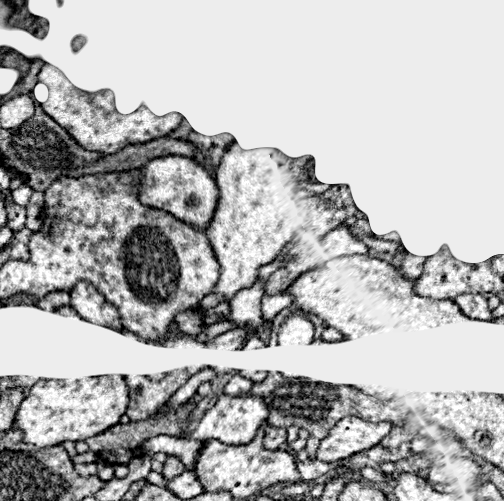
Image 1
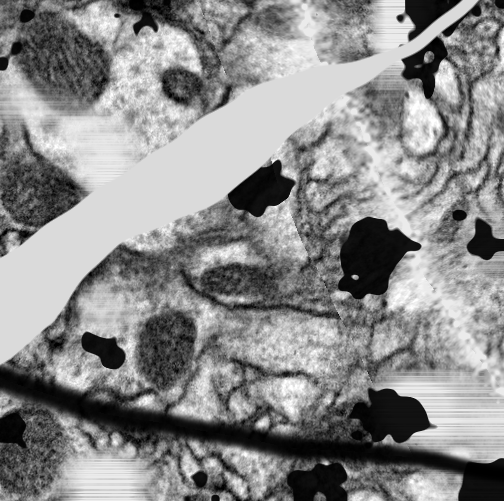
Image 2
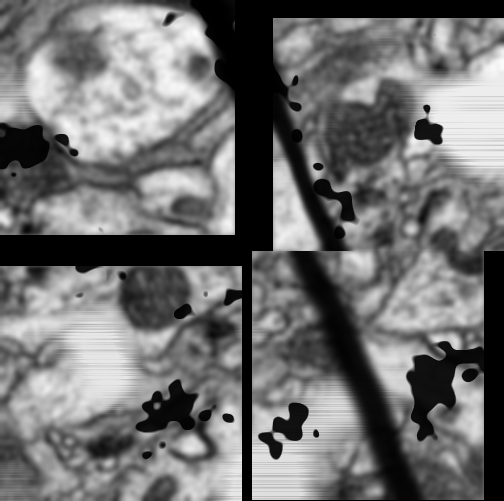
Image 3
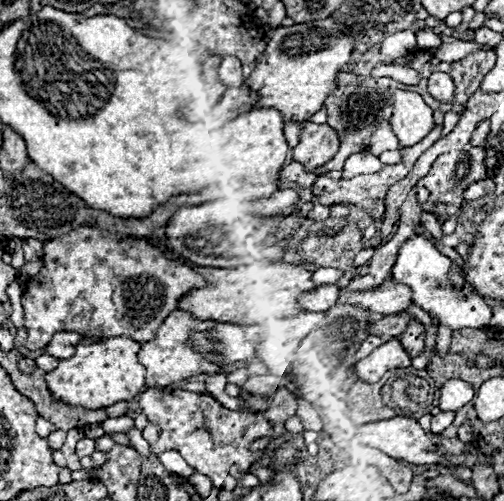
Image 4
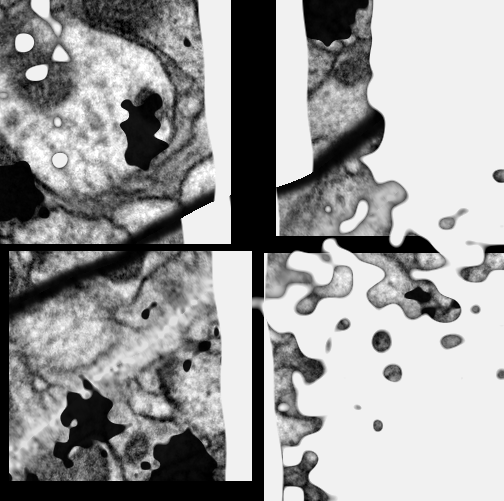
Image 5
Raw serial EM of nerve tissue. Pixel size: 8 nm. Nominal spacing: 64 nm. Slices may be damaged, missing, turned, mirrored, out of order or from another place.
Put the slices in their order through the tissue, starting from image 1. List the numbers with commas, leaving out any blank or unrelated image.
1, 3, 5, 2, 4

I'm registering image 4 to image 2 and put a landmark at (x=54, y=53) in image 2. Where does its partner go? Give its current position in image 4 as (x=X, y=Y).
(x=54, y=63)

